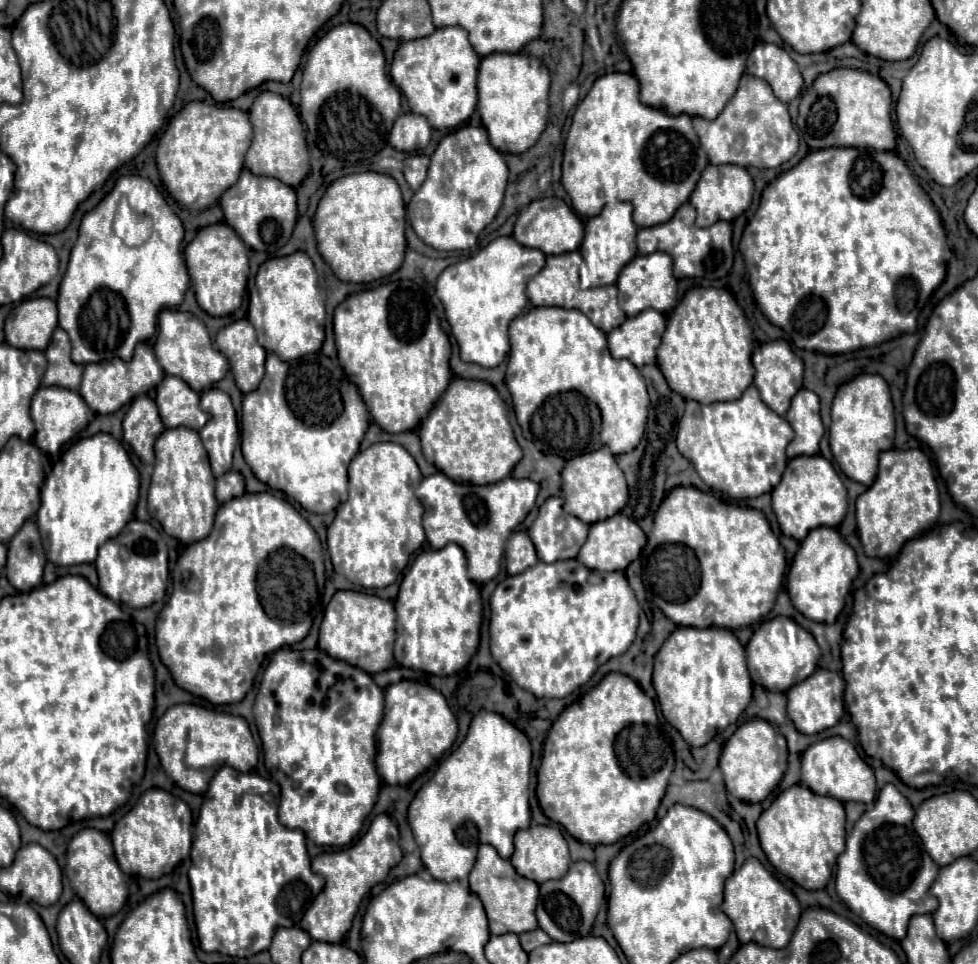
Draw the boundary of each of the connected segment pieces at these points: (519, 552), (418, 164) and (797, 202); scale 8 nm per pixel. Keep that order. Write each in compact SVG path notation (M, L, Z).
M515 532L509 538L507 550L505 550L505 560L507 560L507 572L509 574L519 574L525 568L537 564L535 546L533 546L531 538L527 536L527 532Z
M417 154L417 156L409 156L403 160L403 174L405 174L405 180L409 182L409 186L413 190L417 190L425 178L427 178L427 168L429 168L429 156L423 154Z
M829 148L829 150L819 150L819 152L809 154L795 168L779 174L763 190L759 208L753 220L745 226L743 238L739 242L739 250L745 258L745 268L749 274L753 296L761 312L773 326L783 328L791 336L797 348L815 350L821 354L845 354L859 348L871 348L899 334L917 330L919 312L923 310L933 290L945 280L945 262L943 262L945 244L947 244L947 238L943 232L939 212L935 210L927 192L919 186L915 176L909 172L905 162L895 152L877 152L877 150L867 150L867 148L859 148L859 150L857 148Z

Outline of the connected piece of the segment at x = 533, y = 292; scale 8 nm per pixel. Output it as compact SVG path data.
M567 252L559 256L547 256L547 264L541 274L533 276L527 284L527 296L533 306L561 306L575 308L571 298L579 290L579 266L581 254Z

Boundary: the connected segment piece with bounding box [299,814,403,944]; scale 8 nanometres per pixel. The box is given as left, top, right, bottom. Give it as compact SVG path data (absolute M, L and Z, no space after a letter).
M379 814L373 818L369 830L365 836L353 844L351 848L343 848L337 852L325 852L319 854L313 862L311 868L313 872L321 874L325 878L325 890L313 900L309 912L305 912L301 920L301 928L309 932L313 940L329 942L329 944L339 944L351 930L353 918L359 910L359 904L363 896L379 882L383 882L393 866L397 866L403 858L401 846L399 846L399 830L391 822L387 814Z

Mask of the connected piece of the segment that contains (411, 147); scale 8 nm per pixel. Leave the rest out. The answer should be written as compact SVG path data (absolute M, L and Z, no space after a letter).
M401 114L395 120L393 132L389 136L389 144L401 152L417 152L423 150L431 140L431 126L423 116Z

